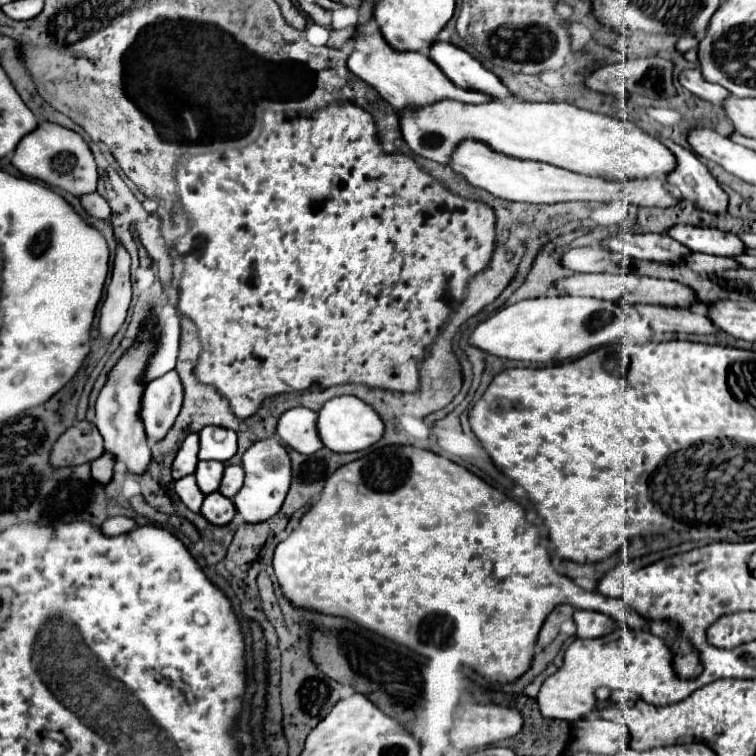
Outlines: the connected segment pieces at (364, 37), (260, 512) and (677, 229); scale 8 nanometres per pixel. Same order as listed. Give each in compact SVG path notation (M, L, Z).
M360 32L356 36L354 50L348 58L348 68L358 78L368 82L386 102L390 102L396 112L406 108L406 104L434 104L444 98L460 100L466 104L482 104L482 102L490 100L482 92L458 88L452 80L446 78L446 74L442 70L438 70L438 66L428 58L428 54L418 52L418 56L400 56L398 52L394 52L388 46L388 42L382 38L380 32L376 32L376 34Z
M260 440L260 442L252 444L250 450L244 452L242 468L246 472L246 480L244 480L244 486L234 496L232 502L234 502L236 510L238 510L238 514L244 518L244 522L250 522L250 524L266 522L268 518L272 518L280 510L280 506L282 506L284 498L286 498L286 492L290 488L292 472L290 472L288 452L280 442Z
M676 224L666 232L670 238L678 240L692 252L704 252L714 256L734 256L744 252L744 242L730 232L718 228L700 228L690 224Z

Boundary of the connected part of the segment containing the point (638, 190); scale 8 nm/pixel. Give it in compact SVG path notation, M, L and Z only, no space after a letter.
M464 140L454 150L454 160L450 160L450 168L458 174L462 174L472 186L488 190L490 194L510 200L510 202L536 202L536 204L558 204L558 202L572 202L572 200L584 200L584 202L614 202L622 200L626 204L644 206L644 208L670 208L678 204L678 198L672 196L664 188L662 176L650 176L650 178L634 178L634 180L602 180L594 176L576 174L558 166L542 164L542 162L528 162L528 160L514 160L506 158L486 144L480 144L476 140Z

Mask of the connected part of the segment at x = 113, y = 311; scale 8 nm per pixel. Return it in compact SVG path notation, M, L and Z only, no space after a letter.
M118 244L114 268L112 268L112 280L110 280L106 300L102 306L102 316L100 316L102 338L112 338L118 332L118 328L124 324L124 318L130 306L130 298L132 298L130 254L122 244Z

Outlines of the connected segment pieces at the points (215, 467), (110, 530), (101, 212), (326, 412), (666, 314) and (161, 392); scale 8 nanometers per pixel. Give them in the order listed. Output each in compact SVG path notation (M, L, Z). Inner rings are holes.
M212 460L212 462L198 462L196 466L196 482L198 482L198 488L204 492L204 494L210 494L210 492L216 492L220 482L222 482L222 472L224 472L224 464L218 462L218 460Z
M114 516L114 518L108 518L104 524L102 524L102 532L106 536L118 536L118 534L126 534L130 530L136 528L136 520L130 518L130 516Z
M98 192L86 194L80 200L82 200L82 206L88 210L88 214L92 214L96 218L110 218L110 206Z
M338 396L338 398L328 400L318 410L316 424L318 424L318 436L324 444L324 448L330 448L332 452L338 452L338 454L364 450L364 448L376 444L384 434L384 424L382 424L380 416L356 396Z
M638 306L642 318L648 320L654 332L688 332L688 334L714 334L718 328L706 318L678 306Z
M176 370L146 384L140 416L146 426L146 436L162 440L172 428L182 406L182 382Z

